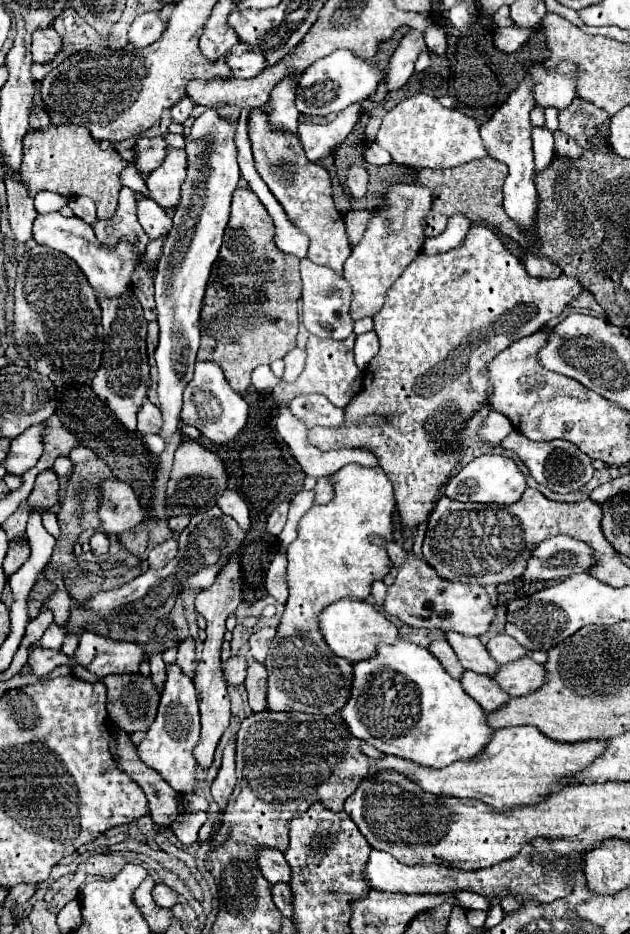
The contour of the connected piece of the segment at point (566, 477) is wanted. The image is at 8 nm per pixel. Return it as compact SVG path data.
M512 431L504 441L502 441L502 447L508 449L508 451L514 451L522 463L528 467L530 475L544 487L556 491L556 493L572 493L572 491L578 491L584 483L588 483L592 479L592 473L594 473L594 467L592 467L592 459L582 453L578 449L578 445L570 443L570 441L564 441L564 439L554 439L554 441L548 441L548 443L538 443L538 441L530 441L526 439L522 433L518 431Z

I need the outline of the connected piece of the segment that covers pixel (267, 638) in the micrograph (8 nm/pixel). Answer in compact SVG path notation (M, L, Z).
M262 627L256 633L252 633L252 637L250 637L250 655L256 661L264 663L268 647L270 647L270 643L272 643L274 637L276 637L276 629L274 627Z

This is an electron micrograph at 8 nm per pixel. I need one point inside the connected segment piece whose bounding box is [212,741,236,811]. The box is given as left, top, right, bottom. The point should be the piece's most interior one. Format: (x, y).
(222, 787)

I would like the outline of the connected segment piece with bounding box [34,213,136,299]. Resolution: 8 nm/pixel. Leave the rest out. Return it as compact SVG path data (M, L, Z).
M60 213L38 215L34 221L34 239L38 245L48 245L56 251L68 255L86 275L90 287L94 289L98 299L112 299L118 295L126 295L130 291L130 277L134 273L134 245L130 241L118 241L118 245L104 251L104 245L96 241L96 235L88 223L78 217L64 217Z

